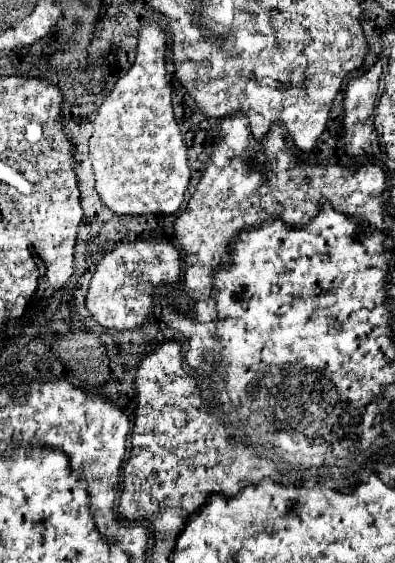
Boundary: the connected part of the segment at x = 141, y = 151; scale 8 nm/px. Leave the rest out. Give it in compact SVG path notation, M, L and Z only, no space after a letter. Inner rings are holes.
M148 23L140 31L138 53L134 65L116 81L112 93L100 105L90 137L90 161L96 177L96 191L104 205L118 215L172 215L180 209L190 181L186 161L186 145L172 113L172 89L166 79L166 35L156 23Z

